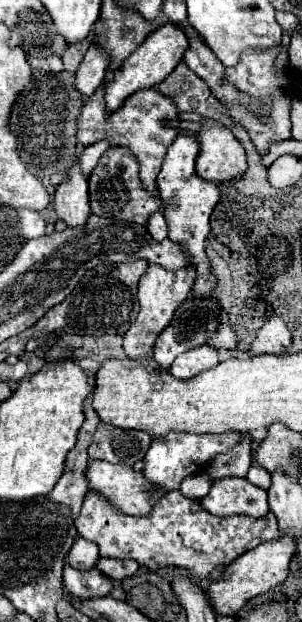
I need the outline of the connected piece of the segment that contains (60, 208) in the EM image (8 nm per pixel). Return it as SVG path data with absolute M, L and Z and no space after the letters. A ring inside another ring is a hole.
M78 162L68 170L68 182L56 188L54 196L54 210L58 220L66 222L66 226L76 228L84 226L90 216L90 202L88 202L88 178L80 172Z

